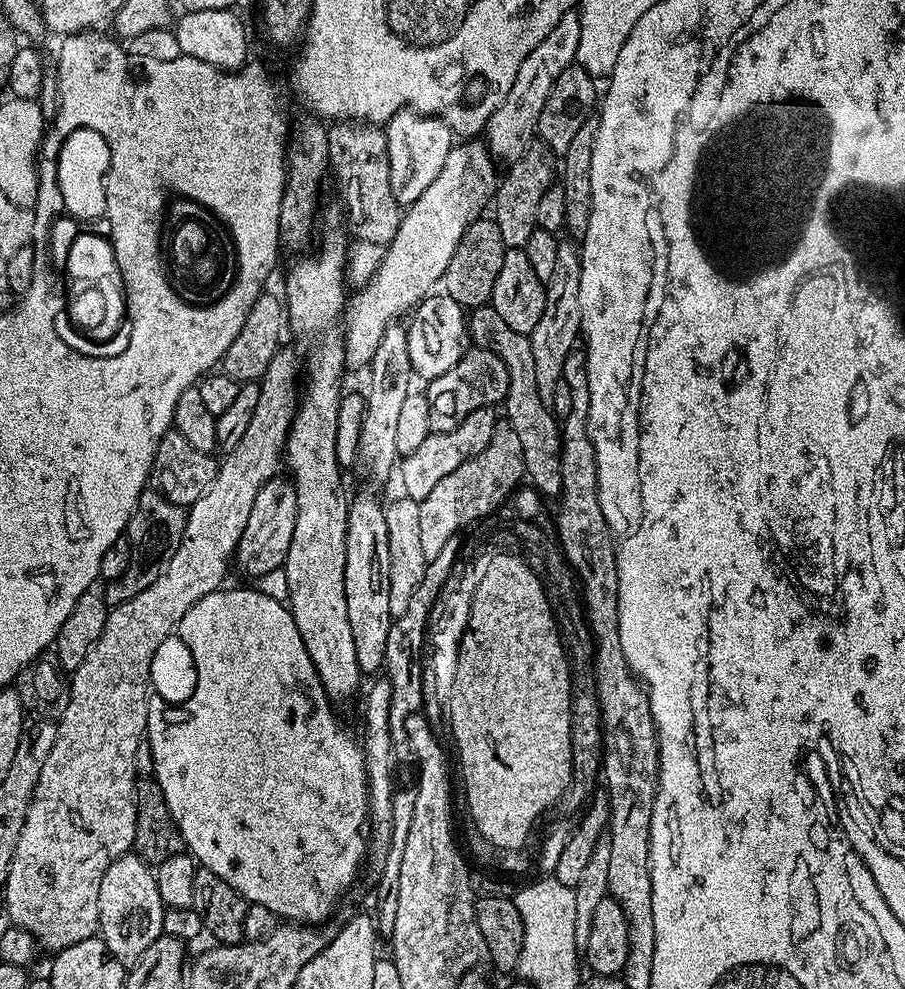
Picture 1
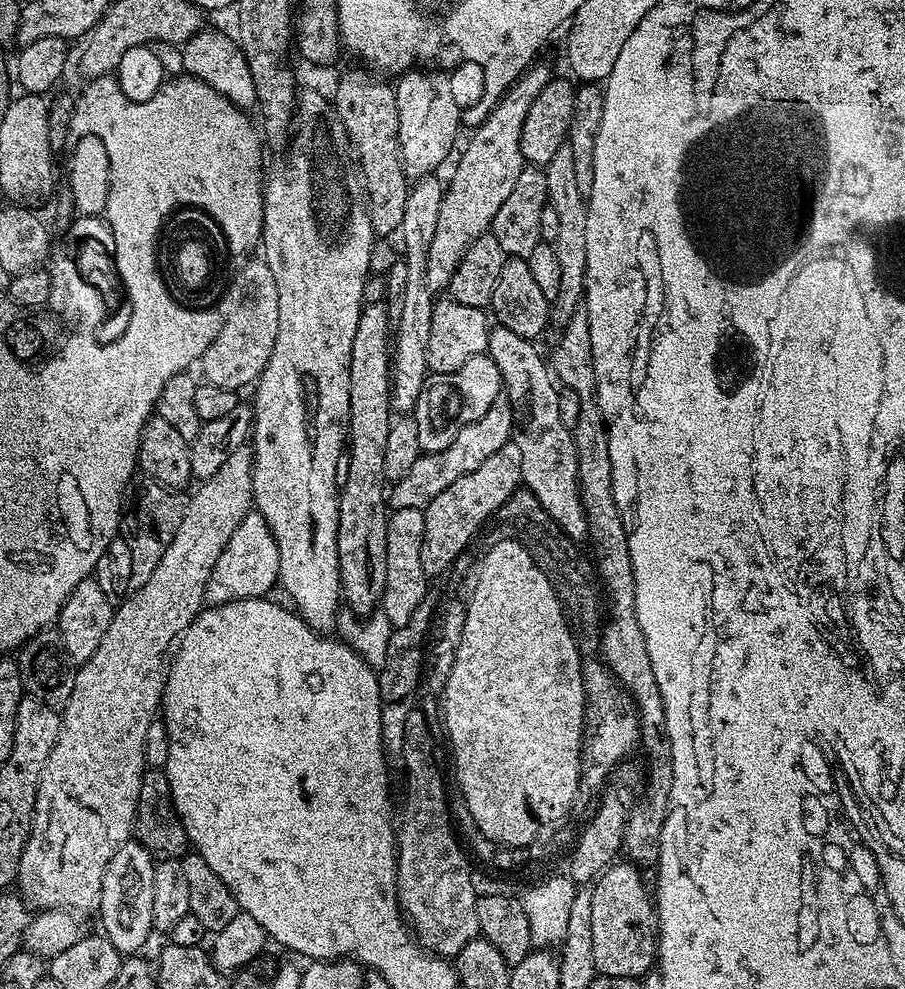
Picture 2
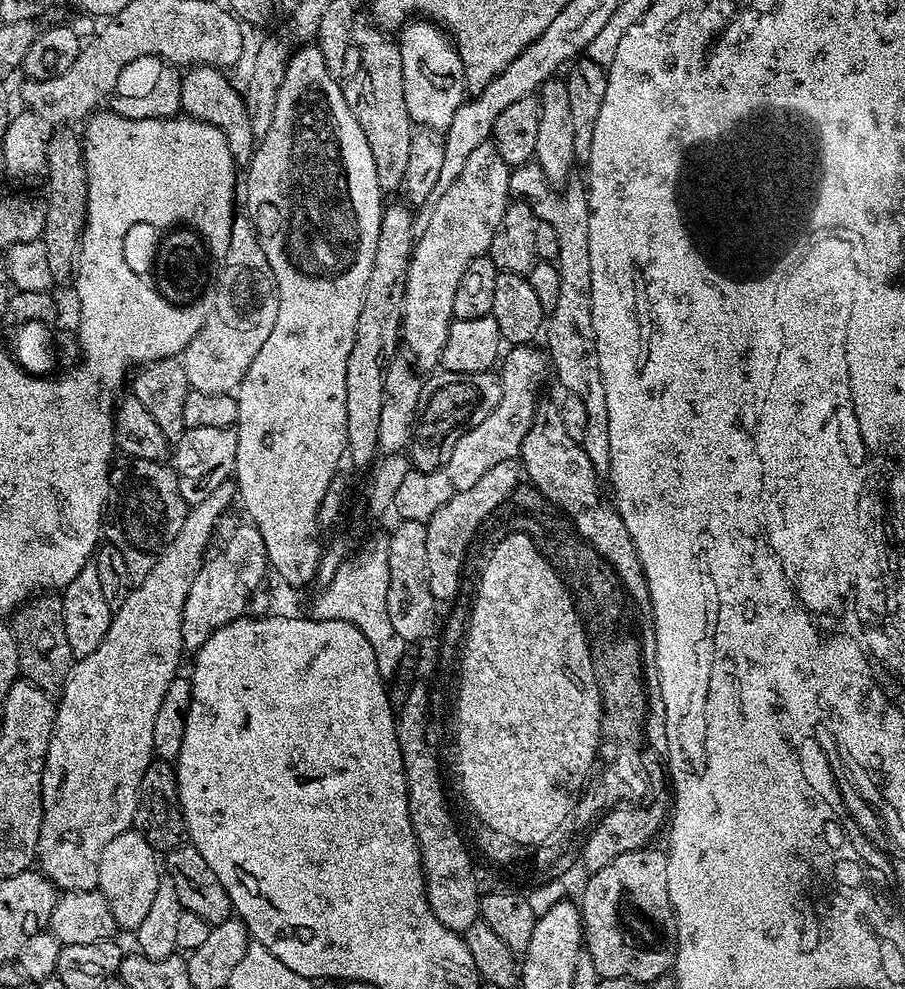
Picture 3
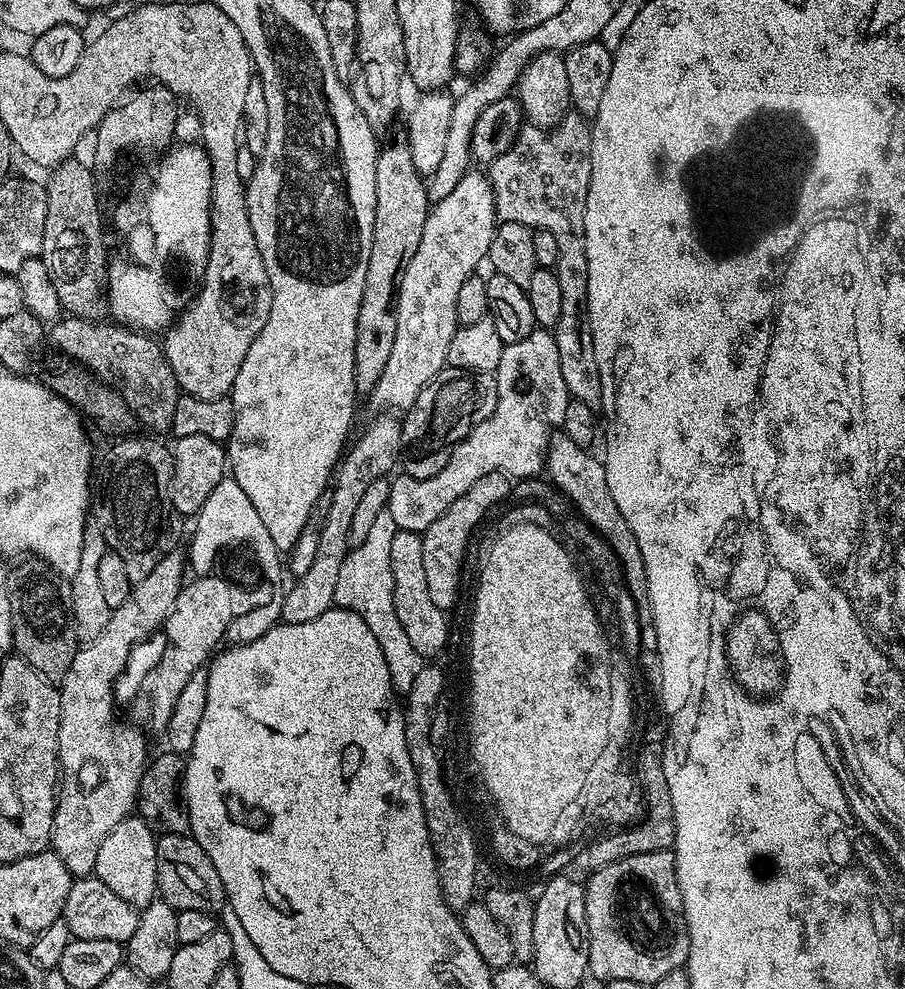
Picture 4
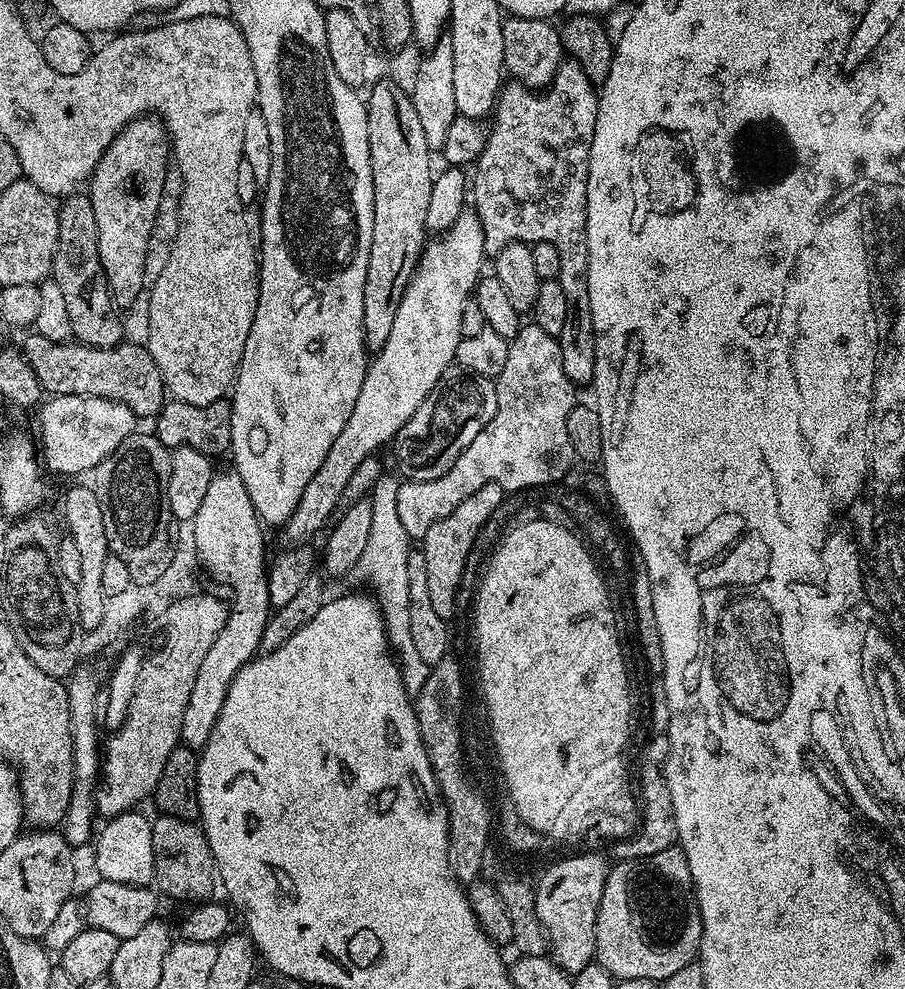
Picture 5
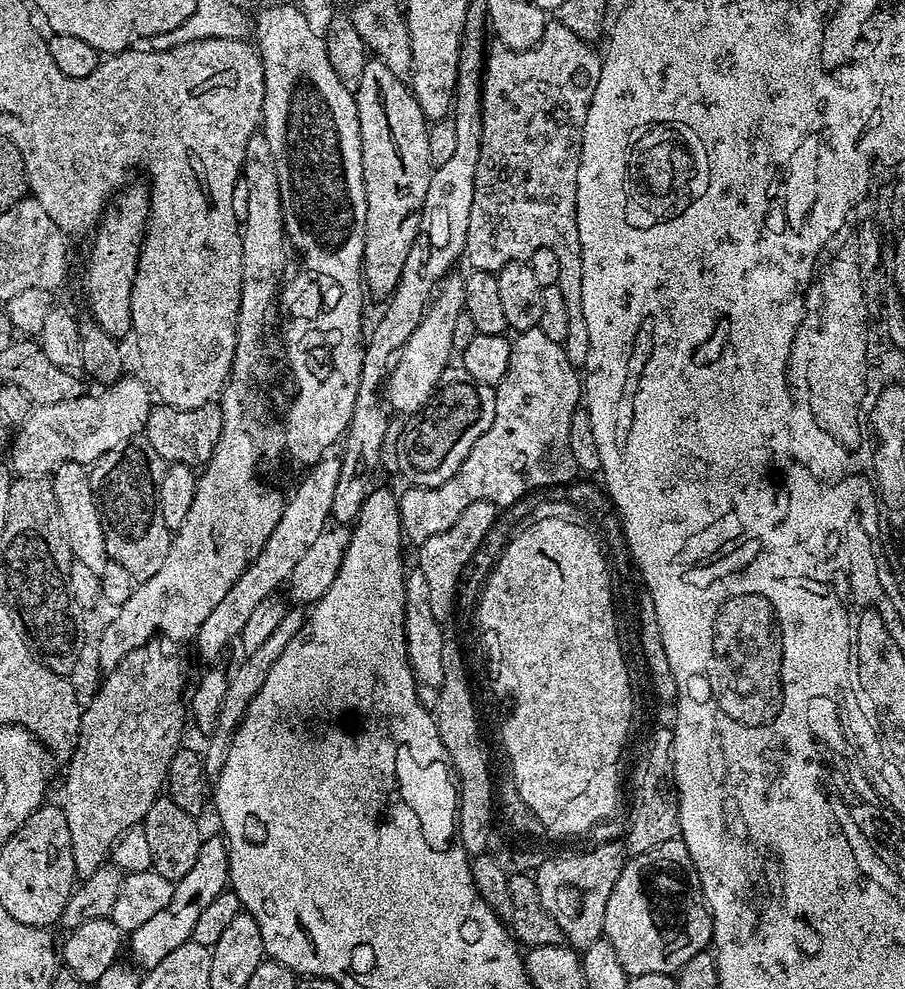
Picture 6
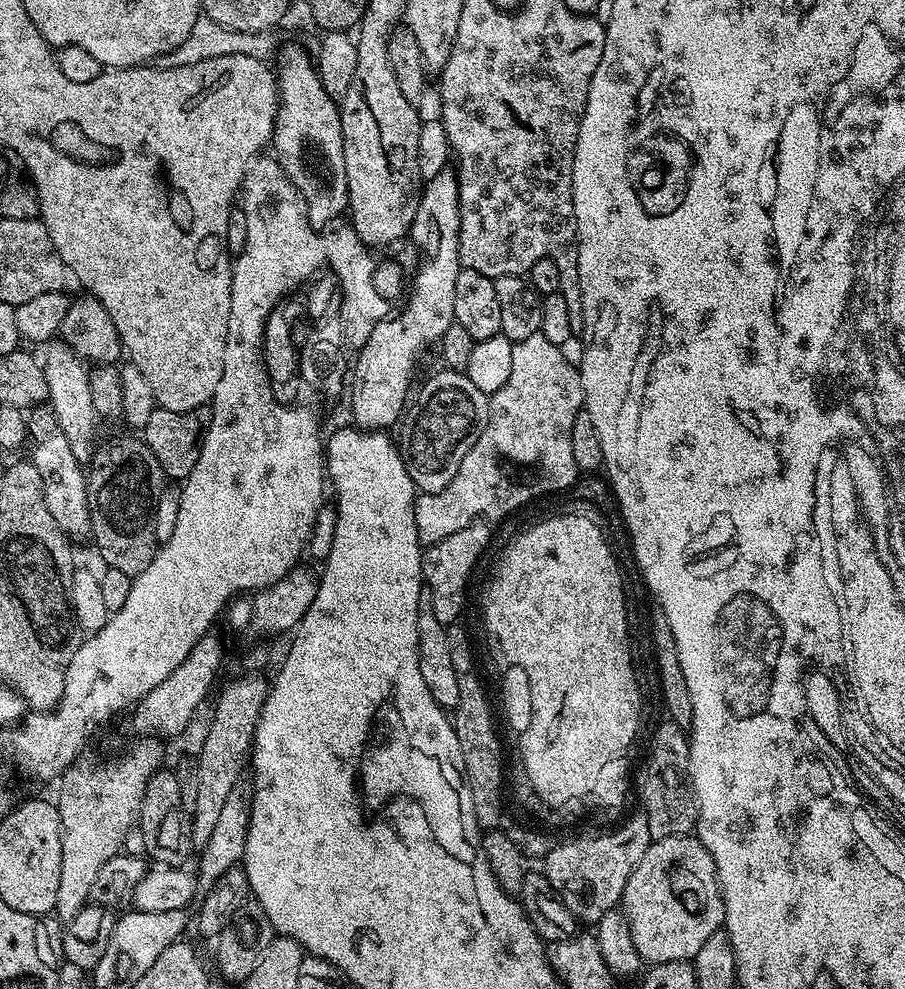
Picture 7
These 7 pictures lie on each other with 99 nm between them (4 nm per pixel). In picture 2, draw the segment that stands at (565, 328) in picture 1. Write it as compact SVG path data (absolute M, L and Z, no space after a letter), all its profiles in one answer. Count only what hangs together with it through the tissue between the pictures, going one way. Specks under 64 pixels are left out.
M565 142L558 146L554 158L543 165L546 174L548 203L558 213L558 238L554 247L562 273L562 286L558 286L558 298L550 301L550 320L553 325L563 326L570 322L571 316L581 307L584 298L584 279L586 278L586 214L588 206L586 194L578 186L574 171L574 153Z

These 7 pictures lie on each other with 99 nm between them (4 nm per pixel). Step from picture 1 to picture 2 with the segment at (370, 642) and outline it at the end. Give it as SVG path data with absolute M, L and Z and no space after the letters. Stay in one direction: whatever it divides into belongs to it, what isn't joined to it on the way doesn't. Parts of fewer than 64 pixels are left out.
M368 302L361 307L354 346L350 346L350 414L346 437L350 467L346 484L338 488L340 595L347 611L361 618L380 608L386 586L386 530L390 508L386 503L382 454L386 454L386 437L394 419L391 388L388 309L383 303Z

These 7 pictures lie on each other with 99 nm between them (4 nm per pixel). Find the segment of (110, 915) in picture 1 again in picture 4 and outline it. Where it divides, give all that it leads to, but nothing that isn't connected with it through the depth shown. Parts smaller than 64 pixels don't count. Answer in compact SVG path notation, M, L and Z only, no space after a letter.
M129 814L122 822L118 822L118 826L114 826L114 830L110 830L110 834L106 834L106 838L98 850L98 862L94 873L96 879L106 882L106 886L110 886L110 890L114 890L114 894L118 894L118 898L124 898L126 902L133 904L137 910L146 907L158 896L156 890L157 839L157 833L152 831L150 825L139 814Z

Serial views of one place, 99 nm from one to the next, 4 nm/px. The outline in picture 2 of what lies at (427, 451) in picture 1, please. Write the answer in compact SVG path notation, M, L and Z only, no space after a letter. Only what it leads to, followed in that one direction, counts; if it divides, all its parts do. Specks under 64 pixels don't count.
M501 398L494 402L494 406L490 406L490 410L486 410L486 414L482 414L482 418L478 418L478 422L462 426L462 430L458 430L458 438L454 438L454 442L446 446L446 450L420 455L414 466L410 466L408 475L391 485L391 507L421 510L427 508L430 501L438 498L438 494L442 494L442 490L450 486L450 482L458 482L458 478L470 474L470 470L478 470L478 466L482 466L486 458L493 456L497 450L502 450L502 446L509 444L513 436L512 408L508 405L507 399Z

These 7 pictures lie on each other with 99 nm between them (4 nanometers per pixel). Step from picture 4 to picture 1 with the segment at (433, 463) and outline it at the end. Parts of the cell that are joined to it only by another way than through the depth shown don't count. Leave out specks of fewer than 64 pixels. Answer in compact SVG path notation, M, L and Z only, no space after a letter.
M469 347L458 366L450 366L446 374L427 381L426 395L432 431L449 432L474 410L499 405L507 389L508 367L504 365L502 358L485 348Z

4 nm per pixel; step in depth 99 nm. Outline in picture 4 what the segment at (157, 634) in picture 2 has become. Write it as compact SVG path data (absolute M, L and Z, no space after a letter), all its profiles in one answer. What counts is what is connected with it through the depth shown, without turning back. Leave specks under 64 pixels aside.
M175 551L162 558L162 562L158 562L158 566L154 566L154 570L150 570L150 574L142 578L142 582L132 585L126 602L112 609L112 617L110 622L106 622L106 630L102 630L98 638L77 647L74 662L70 662L70 670L66 670L63 680L59 681L62 706L58 726L60 783L50 848L58 858L62 858L64 865L72 871L73 877L83 878L95 873L98 850L106 834L110 834L110 830L114 830L114 826L118 826L118 822L127 818L136 807L138 786L150 759L150 751L148 752L148 744L144 741L145 733L135 723L123 724L116 717L116 696L112 691L116 688L116 679L123 674L124 667L132 656L132 647L142 643L151 632L159 633L163 629L168 615L174 610L174 602L180 589L186 583L184 568L186 572L185 557Z

